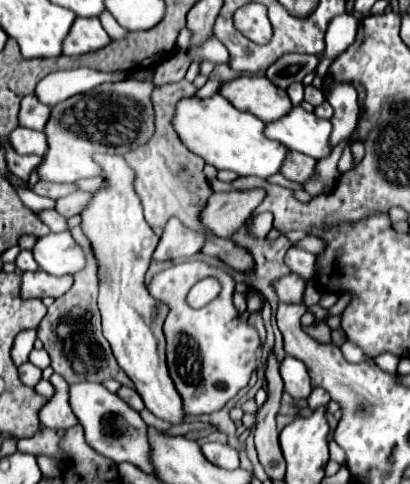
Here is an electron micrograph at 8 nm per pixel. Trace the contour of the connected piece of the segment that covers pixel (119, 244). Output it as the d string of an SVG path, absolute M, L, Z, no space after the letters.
M96 155L94 161L100 163L108 187L96 191L92 203L82 211L82 229L92 241L96 259L100 263L98 307L104 319L104 337L112 345L118 365L134 381L134 387L140 393L146 409L152 411L158 419L166 421L178 413L178 409L184 409L182 399L168 375L164 357L166 343L162 335L162 321L168 313L168 307L162 301L156 301L144 285L144 275L158 245L158 237L142 215L140 199L132 187L134 171L126 165L124 157Z

